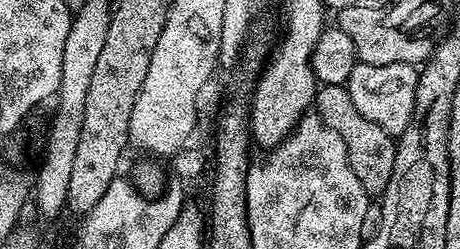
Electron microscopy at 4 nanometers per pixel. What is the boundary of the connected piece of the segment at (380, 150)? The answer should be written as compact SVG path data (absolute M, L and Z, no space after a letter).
M322 86L318 90L315 100L315 111L328 127L335 129L339 133L339 137L343 137L343 141L347 145L349 164L355 169L355 177L359 177L363 189L371 197L384 195L395 169L397 144L394 136L379 129L379 125L367 121L367 117L363 117L363 113L359 113L359 109L355 109L355 101L351 101L345 87Z

